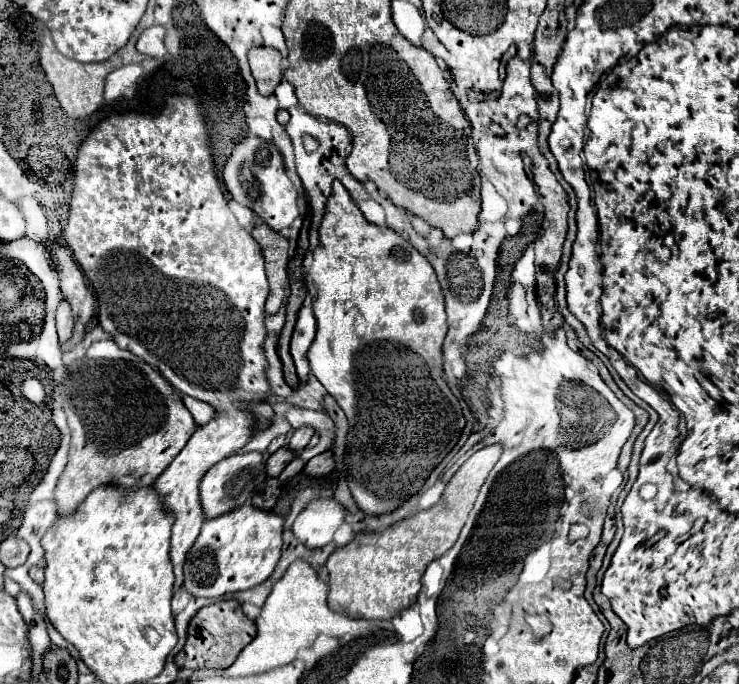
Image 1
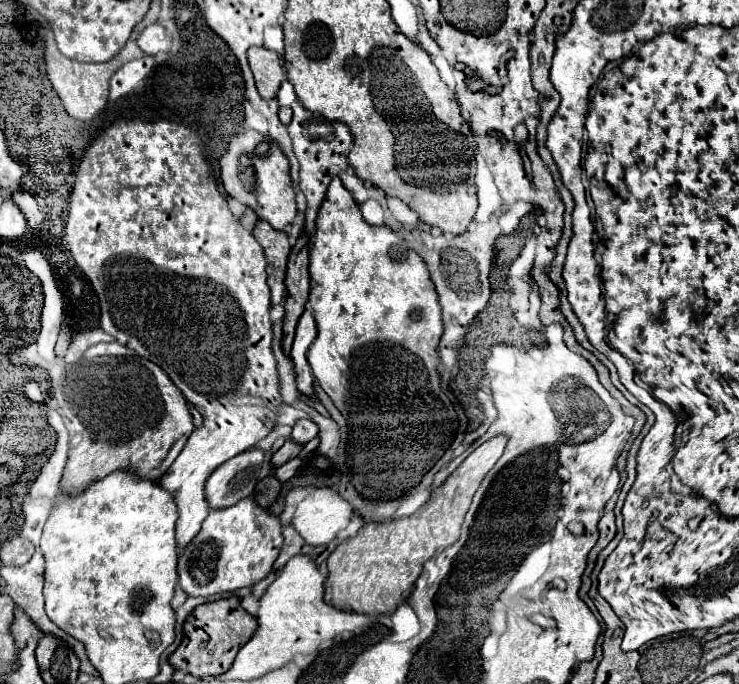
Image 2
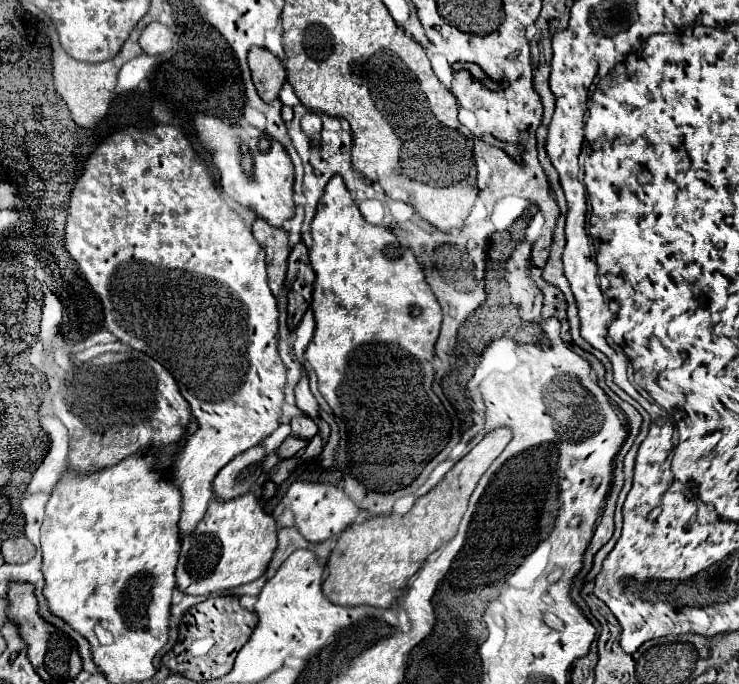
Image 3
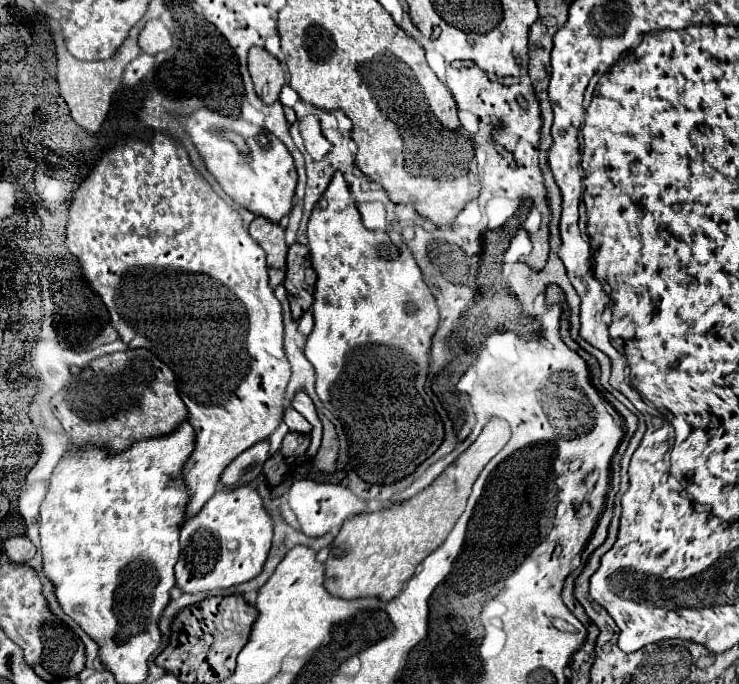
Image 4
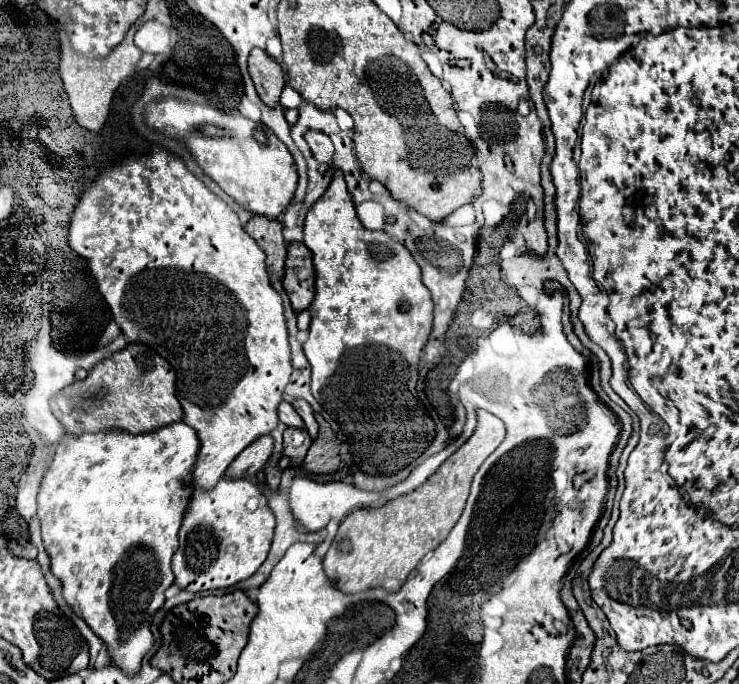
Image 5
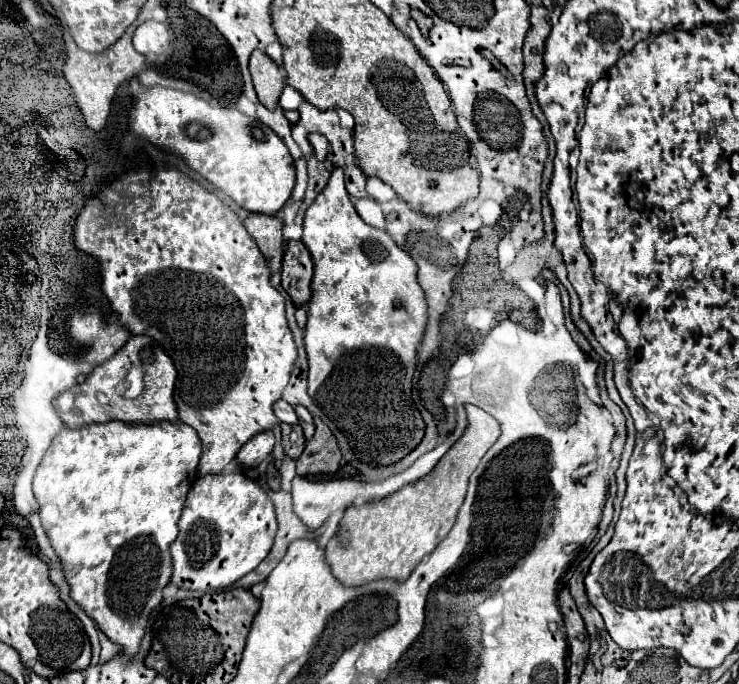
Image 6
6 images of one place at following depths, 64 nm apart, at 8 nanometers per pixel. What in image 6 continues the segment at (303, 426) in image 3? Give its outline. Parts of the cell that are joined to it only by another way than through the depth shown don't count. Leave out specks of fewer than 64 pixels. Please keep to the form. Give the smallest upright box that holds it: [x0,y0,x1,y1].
[274,400,298,424]

